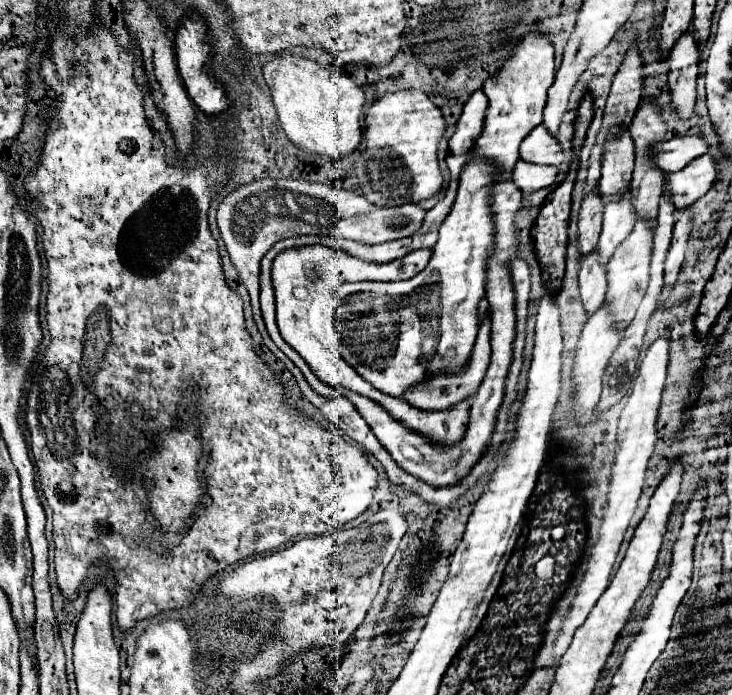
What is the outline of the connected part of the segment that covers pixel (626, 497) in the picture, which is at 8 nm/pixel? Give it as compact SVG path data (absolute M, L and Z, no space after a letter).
M669 340L653 342L649 346L643 362L641 362L637 378L633 382L633 392L629 396L629 402L627 402L627 406L621 412L619 430L617 430L617 452L615 452L613 468L611 468L611 474L609 474L609 494L607 494L607 506L605 506L605 514L603 514L603 524L599 528L597 542L589 550L587 568L585 568L583 578L581 578L581 582L577 586L577 592L575 592L575 596L571 600L569 612L563 618L559 634L555 638L555 648L553 648L555 656L553 656L551 666L559 664L561 656L569 648L569 642L573 640L575 630L585 622L585 618L589 616L591 608L595 606L599 596L609 586L611 568L613 568L615 556L619 552L619 546L623 542L623 536L625 536L625 530L629 526L629 520L631 520L631 516L635 512L637 500L641 496L641 488L643 488L643 480L645 480L645 472L647 472L647 462L649 462L649 458L653 454L653 444L657 440L657 410L659 410L661 392L663 392L663 384L665 384L667 364L669 364Z

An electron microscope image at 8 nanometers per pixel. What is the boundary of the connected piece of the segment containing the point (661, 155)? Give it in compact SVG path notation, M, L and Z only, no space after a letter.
M685 136L685 138L673 138L661 142L653 154L657 154L657 166L661 170L677 172L683 166L687 166L691 160L703 156L707 152L707 142L703 136Z

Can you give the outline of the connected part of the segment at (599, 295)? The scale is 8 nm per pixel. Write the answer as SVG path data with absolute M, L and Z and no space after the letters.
M597 250L581 260L579 290L581 290L583 308L587 316L591 316L595 310L601 308L601 304L605 302L605 292L607 292L607 272L599 264Z

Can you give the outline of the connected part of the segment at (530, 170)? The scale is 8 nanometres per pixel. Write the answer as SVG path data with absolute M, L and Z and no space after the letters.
M517 160L511 180L517 184L521 192L529 194L529 192L537 192L541 188L553 186L557 174L559 174L557 166L537 166L525 160Z

